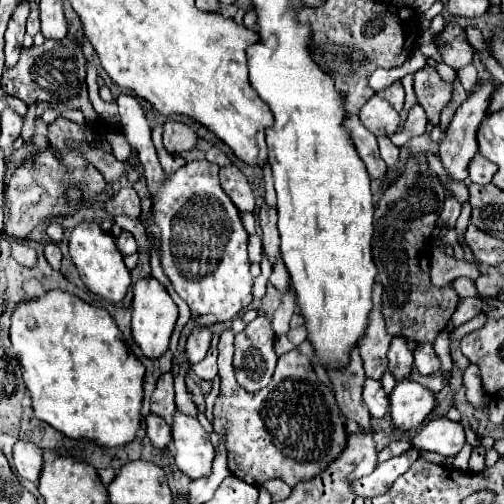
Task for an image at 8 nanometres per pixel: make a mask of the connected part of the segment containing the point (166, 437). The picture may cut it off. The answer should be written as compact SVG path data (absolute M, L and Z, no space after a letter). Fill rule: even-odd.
M145 415L145 427L147 427L147 435L151 439L151 443L159 449L165 449L171 441L171 427L165 423L165 419L161 419L159 415Z

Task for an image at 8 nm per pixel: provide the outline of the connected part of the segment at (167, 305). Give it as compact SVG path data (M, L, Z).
M153 275L141 277L133 285L133 323L131 323L131 329L133 329L133 339L141 347L145 357L157 359L169 349L169 339L173 333L175 321L177 321L177 305L169 297L167 289Z

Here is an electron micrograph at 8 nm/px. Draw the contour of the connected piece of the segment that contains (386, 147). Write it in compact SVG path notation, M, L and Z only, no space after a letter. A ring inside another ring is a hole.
M377 137L377 141L379 141L381 159L383 159L389 167L397 169L397 165L399 165L399 147L395 147L389 137Z

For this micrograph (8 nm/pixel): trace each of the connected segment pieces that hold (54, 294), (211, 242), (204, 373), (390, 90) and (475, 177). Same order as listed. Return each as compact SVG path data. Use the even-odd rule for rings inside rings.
M47 291L43 297L21 301L11 315L11 343L23 367L23 381L33 399L35 417L71 439L91 439L117 447L135 439L141 425L145 365L127 349L121 329L107 309L93 307L67 291Z
M121 93L117 97L119 105L119 117L123 135L127 137L129 145L139 151L139 161L143 175L149 187L152 201L151 217L153 223L161 229L161 267L169 281L173 283L173 289L177 295L189 305L193 315L215 315L219 317L219 323L231 321L237 315L241 315L253 301L253 277L249 275L249 259L247 259L247 231L241 225L241 217L233 201L225 195L225 191L219 185L219 165L209 161L191 161L177 169L177 173L167 175L163 171L155 145L151 141L151 127L145 117L145 109L139 105L139 101L129 95Z
M215 345L209 349L207 357L201 363L193 365L193 371L197 377L201 377L205 381L213 381L217 377L217 347Z
M395 81L395 83L393 83L391 87L387 87L385 91L379 91L379 95L381 95L383 99L387 99L395 111L401 111L401 109L403 109L405 91L403 91L403 85L401 85L401 81Z
M477 153L477 155L471 159L471 163L469 163L469 179L471 179L473 183L479 183L479 185L491 183L495 171L497 171L497 165L489 163L489 161L487 161L485 157L481 157L479 153Z

